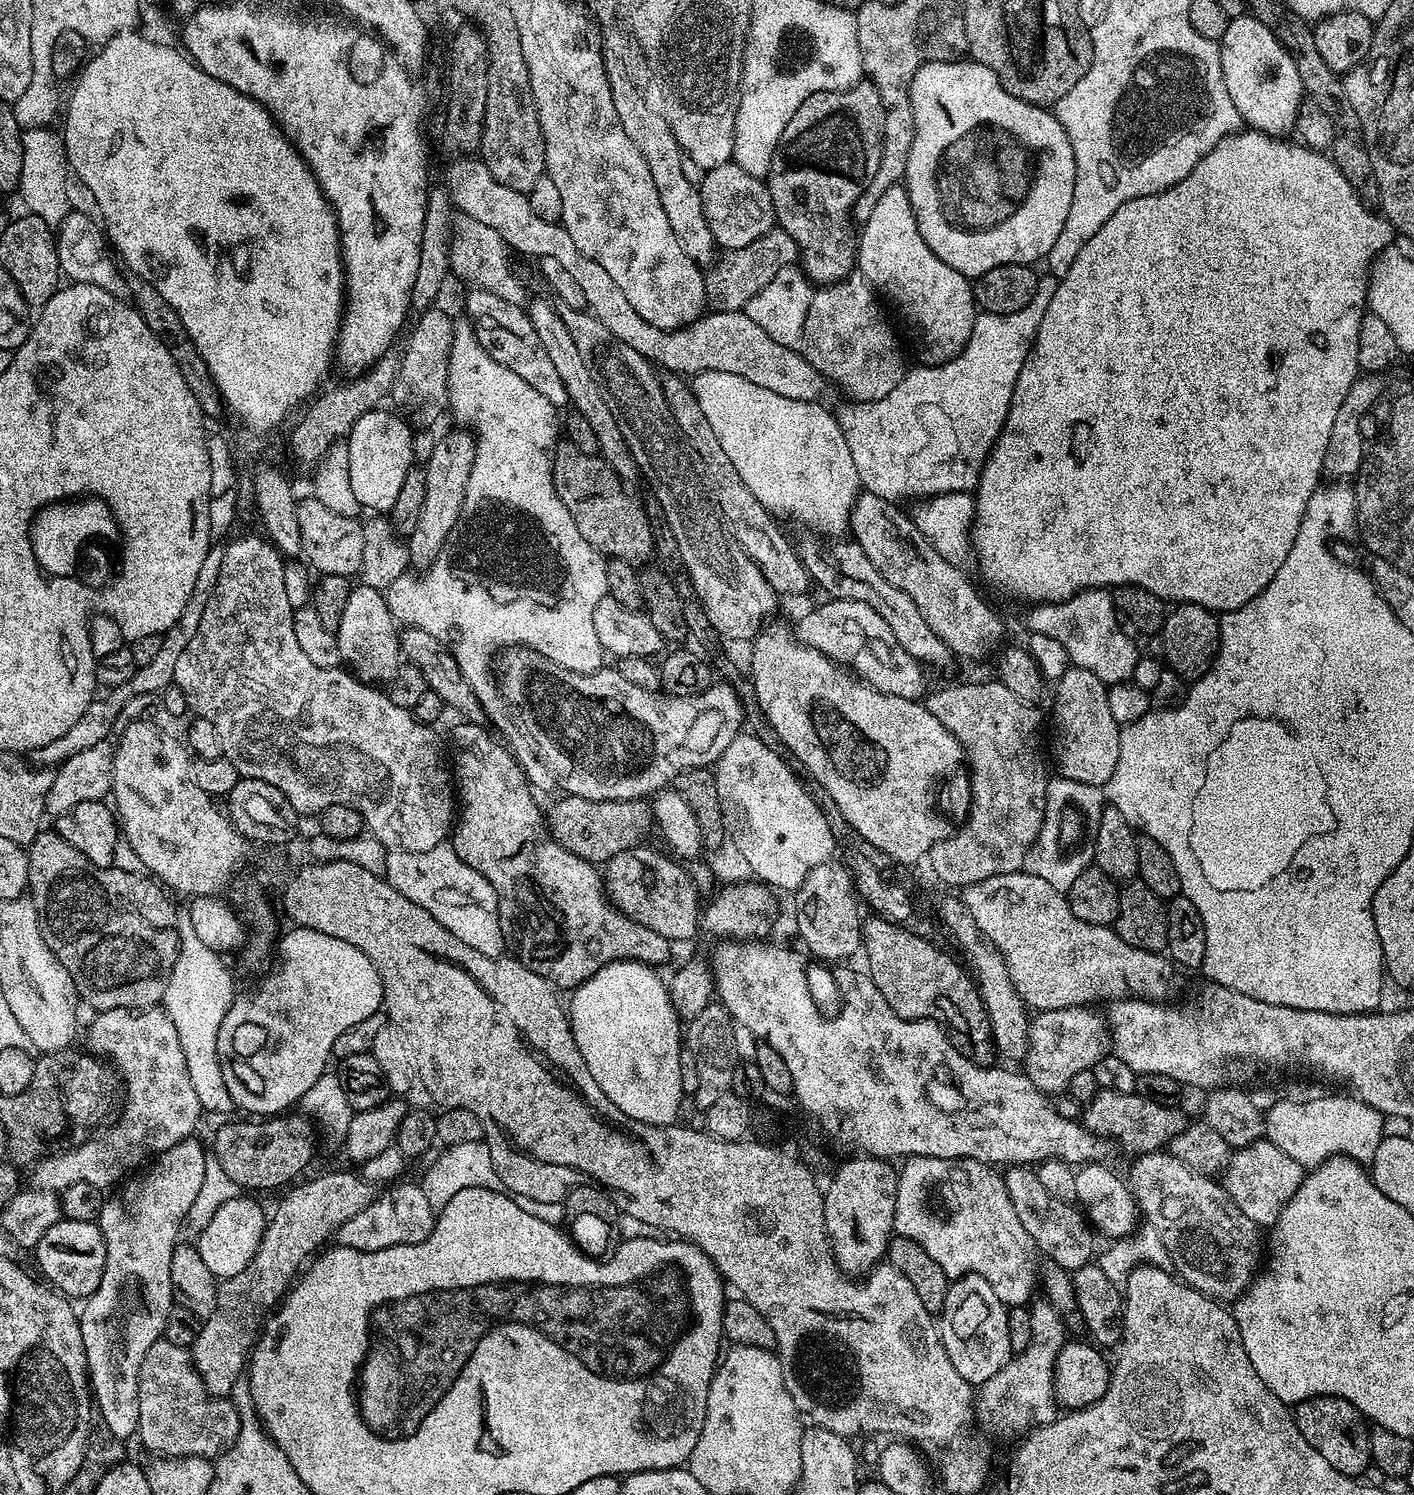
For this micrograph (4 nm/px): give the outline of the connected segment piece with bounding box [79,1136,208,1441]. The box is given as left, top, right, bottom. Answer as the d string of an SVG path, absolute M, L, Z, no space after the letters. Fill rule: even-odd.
M188 1137L184 1140L179 1140L174 1146L168 1150L161 1152L155 1157L150 1168L145 1167L141 1172L135 1173L132 1177L129 1177L118 1190L118 1194L113 1197L110 1196L100 1211L100 1216L96 1223L100 1227L100 1232L103 1234L103 1240L106 1242L106 1266L103 1268L102 1282L99 1283L98 1290L94 1292L90 1297L85 1299L84 1308L80 1310L80 1329L82 1330L83 1349L86 1350L87 1368L89 1373L89 1385L93 1394L93 1401L96 1407L98 1418L106 1423L106 1428L110 1430L115 1437L119 1440L127 1441L137 1433L140 1406L139 1406L139 1394L138 1394L138 1378L139 1370L142 1366L144 1356L150 1348L151 1344L163 1337L163 1328L165 1326L166 1318L169 1317L169 1311L174 1306L174 1293L172 1290L172 1283L170 1282L170 1258L173 1257L173 1250L178 1242L177 1234L180 1228L183 1229L185 1220L188 1217L188 1212L191 1207L191 1203L195 1201L196 1195L199 1193L199 1189L202 1187L203 1175L206 1174L206 1160L208 1154L204 1145L203 1146L196 1141L195 1137Z

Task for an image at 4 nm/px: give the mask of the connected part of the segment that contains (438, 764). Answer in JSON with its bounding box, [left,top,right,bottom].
[174,534,454,851]

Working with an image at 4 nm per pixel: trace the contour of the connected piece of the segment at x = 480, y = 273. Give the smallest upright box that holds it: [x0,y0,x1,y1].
[448,214,524,305]

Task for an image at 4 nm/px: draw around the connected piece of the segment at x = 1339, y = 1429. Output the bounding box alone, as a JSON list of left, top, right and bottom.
[1294,1396,1372,1478]

